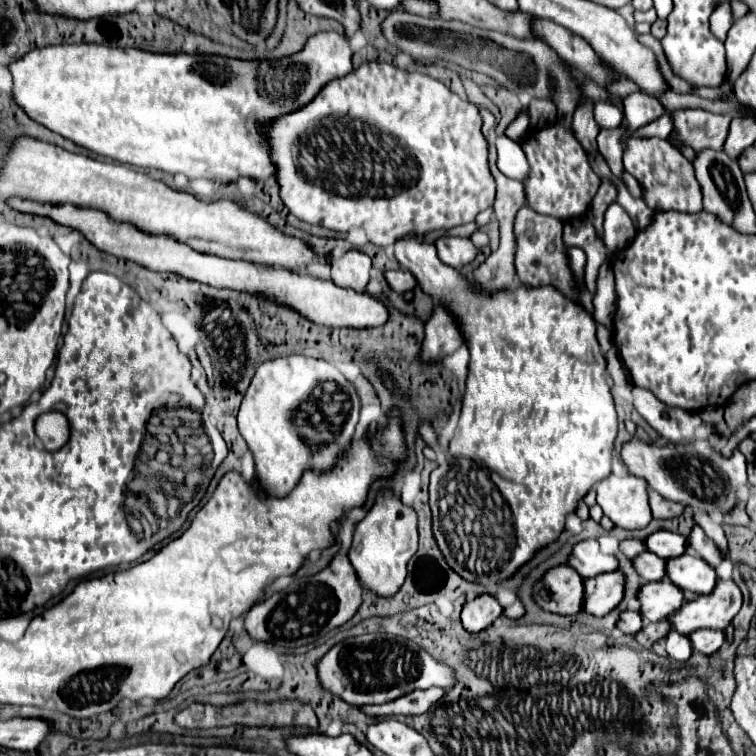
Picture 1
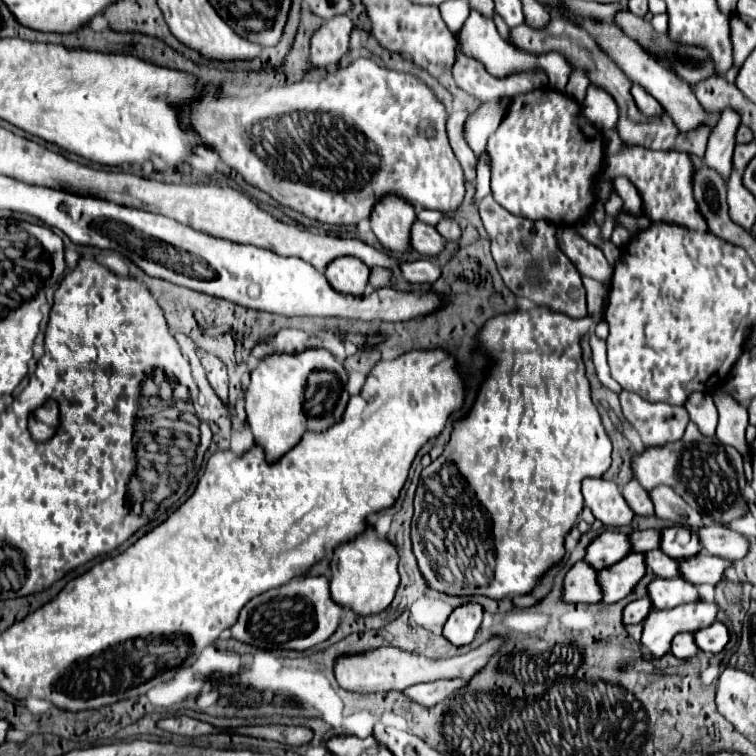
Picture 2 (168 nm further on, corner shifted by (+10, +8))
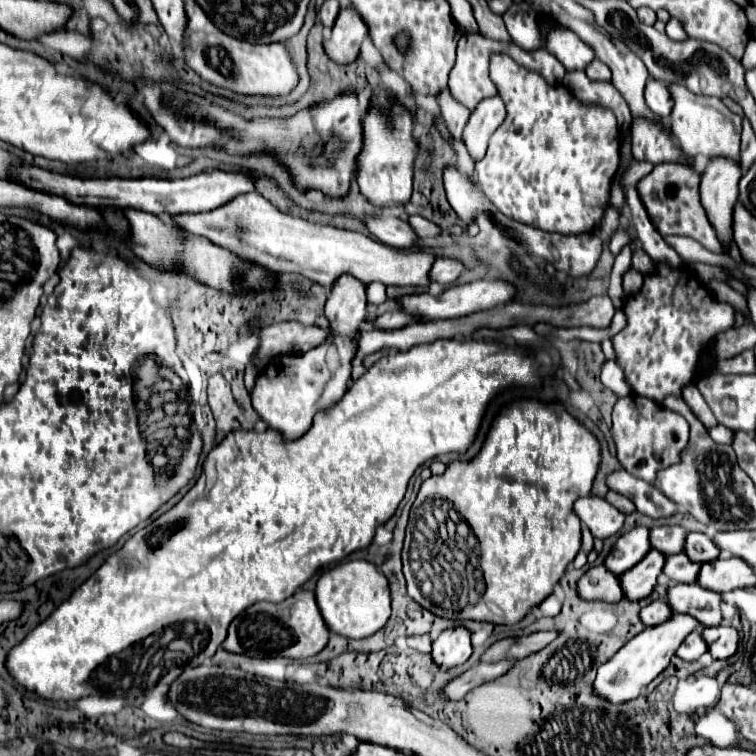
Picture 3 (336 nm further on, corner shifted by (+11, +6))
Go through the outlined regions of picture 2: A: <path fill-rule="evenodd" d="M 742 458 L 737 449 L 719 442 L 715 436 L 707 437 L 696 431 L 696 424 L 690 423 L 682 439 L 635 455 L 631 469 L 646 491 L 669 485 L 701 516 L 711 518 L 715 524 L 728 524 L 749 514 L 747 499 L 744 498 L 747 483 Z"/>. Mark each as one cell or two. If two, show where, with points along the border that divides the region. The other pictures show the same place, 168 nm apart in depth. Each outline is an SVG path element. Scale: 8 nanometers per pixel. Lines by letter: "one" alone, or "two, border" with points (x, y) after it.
A: one

